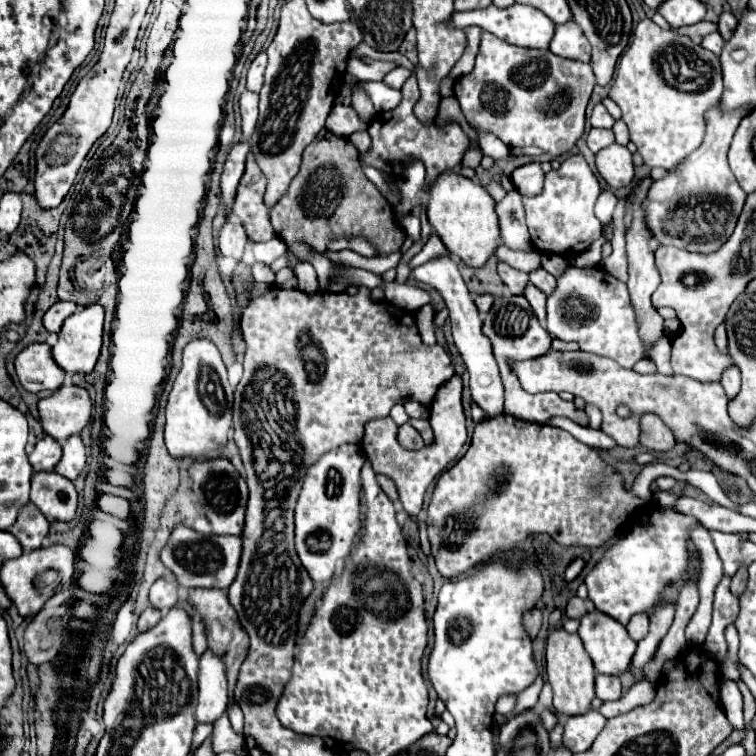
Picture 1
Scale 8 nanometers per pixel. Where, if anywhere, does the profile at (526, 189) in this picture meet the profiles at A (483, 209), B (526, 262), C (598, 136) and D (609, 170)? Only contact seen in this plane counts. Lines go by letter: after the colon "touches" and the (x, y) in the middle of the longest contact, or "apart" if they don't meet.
A: apart
B: apart
C: apart
D: apart

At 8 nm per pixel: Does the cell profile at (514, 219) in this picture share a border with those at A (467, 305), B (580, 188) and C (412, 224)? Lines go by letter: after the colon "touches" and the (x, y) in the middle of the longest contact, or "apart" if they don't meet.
A: apart
B: touches (526, 224)
C: apart

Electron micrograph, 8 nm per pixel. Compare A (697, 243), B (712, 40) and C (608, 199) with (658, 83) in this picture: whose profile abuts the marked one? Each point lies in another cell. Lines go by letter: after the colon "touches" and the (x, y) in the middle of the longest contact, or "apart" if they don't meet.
A: touches (702, 139)
B: touches (707, 49)
C: apart

